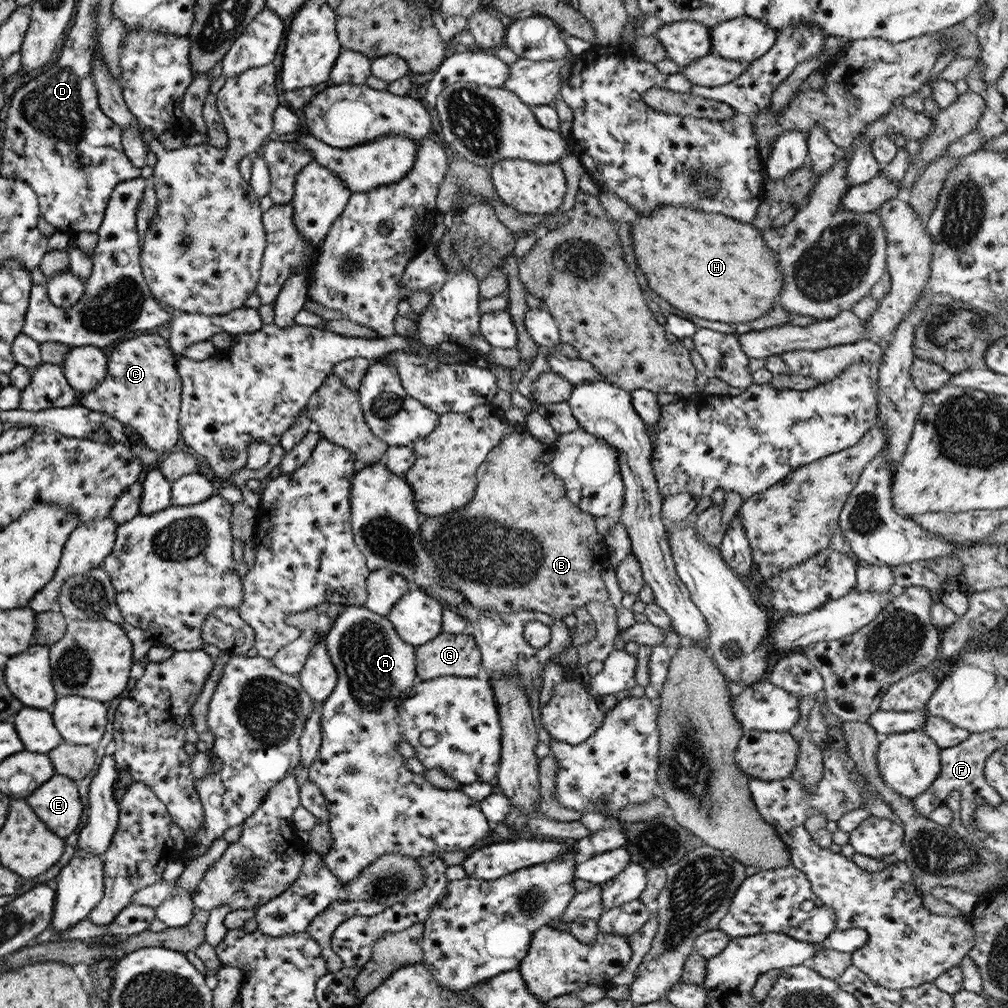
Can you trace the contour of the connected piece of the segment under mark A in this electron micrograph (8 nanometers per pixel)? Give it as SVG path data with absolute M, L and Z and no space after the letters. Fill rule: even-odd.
M364 606L343 607L341 612L337 614L337 618L333 620L331 629L323 636L323 641L325 641L325 647L327 647L327 653L329 653L333 667L335 667L337 680L329 696L320 704L320 747L319 751L317 751L317 758L313 759L311 764L307 766L307 779L313 781L313 783L321 789L321 794L328 800L329 815L327 815L326 821L330 834L330 848L325 855L321 856L325 867L337 878L337 881L343 884L356 878L363 868L366 868L369 864L373 863L373 860L377 860L385 854L399 854L400 856L407 856L408 858L419 858L432 852L468 852L471 849L475 849L476 845L479 846L479 842L482 839L490 836L492 828L492 825L489 824L481 812L479 801L469 798L469 796L461 792L459 788L454 791L449 791L431 785L420 774L409 771L404 763L405 758L396 750L396 744L401 741L401 732L399 732L397 724L397 709L399 705L401 705L403 695L409 691L409 687L416 681L416 672L414 671L415 647L399 638L387 617L373 614L371 610L367 610Z

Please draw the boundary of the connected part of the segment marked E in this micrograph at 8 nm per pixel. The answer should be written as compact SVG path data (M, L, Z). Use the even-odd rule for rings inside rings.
M63 775L50 776L25 801L37 819L61 839L70 836L83 814L75 782Z

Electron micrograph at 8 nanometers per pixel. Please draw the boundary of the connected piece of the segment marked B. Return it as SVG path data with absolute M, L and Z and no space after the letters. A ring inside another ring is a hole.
M512 421L514 432L507 434L489 450L483 462L477 467L475 472L475 489L473 498L463 508L441 514L441 516L422 517L419 524L421 531L421 543L425 551L429 553L431 560L437 565L437 571L441 573L441 579L445 581L447 587L457 589L465 602L471 603L479 611L495 611L496 613L514 613L517 611L535 611L552 616L556 619L562 619L568 614L573 614L574 608L585 606L587 602L608 603L607 591L601 581L601 570L608 564L608 556L604 553L602 536L597 533L595 528L596 518L593 515L583 512L578 506L569 503L565 497L561 480L550 471L549 461L551 460L552 444L543 444L535 440L528 430L518 422Z

